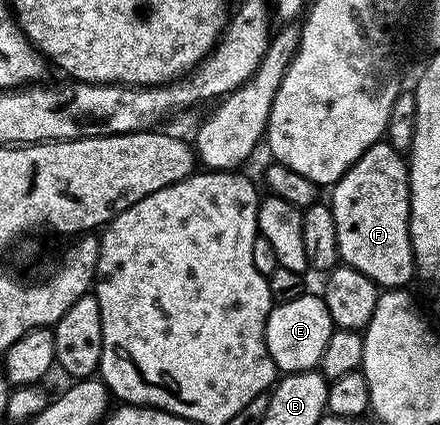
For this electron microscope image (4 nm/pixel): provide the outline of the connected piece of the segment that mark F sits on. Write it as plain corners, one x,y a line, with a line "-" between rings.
386,141
373,144
330,188
329,206
337,229
339,258
344,264
369,277
380,288
403,289
415,274
415,254
411,251
409,217
411,216
411,177
409,163

